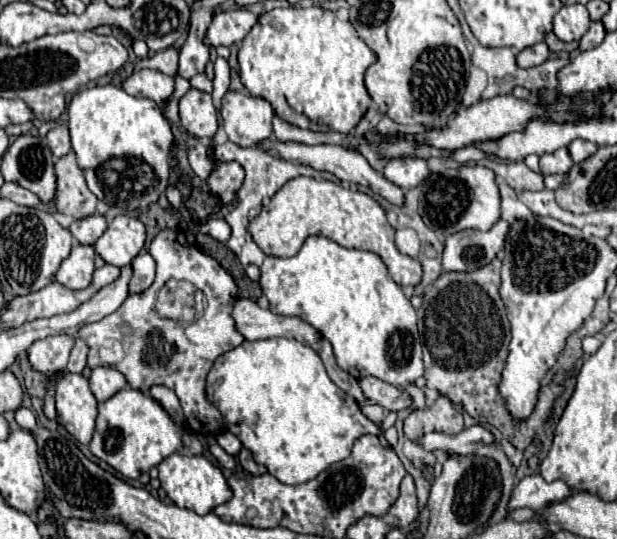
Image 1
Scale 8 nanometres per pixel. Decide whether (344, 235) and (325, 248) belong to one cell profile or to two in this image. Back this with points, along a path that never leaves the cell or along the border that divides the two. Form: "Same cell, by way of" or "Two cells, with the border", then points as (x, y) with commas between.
Two cells, with the border (298, 253), (306, 238), (313, 235), (330, 238), (330, 240), (337, 242), (340, 246), (344, 246), (344, 248), (368, 250)

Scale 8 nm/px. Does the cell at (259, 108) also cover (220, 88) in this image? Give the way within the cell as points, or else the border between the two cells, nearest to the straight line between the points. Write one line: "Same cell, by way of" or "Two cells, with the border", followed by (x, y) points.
Two cells, with the border (221, 126), (223, 123), (223, 119), (220, 113), (220, 110), (222, 108), (222, 98), (224, 98), (224, 94), (226, 94), (226, 92), (229, 90)

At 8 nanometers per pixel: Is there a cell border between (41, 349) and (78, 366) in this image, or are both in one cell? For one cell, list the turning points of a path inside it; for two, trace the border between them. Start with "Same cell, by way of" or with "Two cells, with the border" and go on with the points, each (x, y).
Two cells, with the border (65, 370), (69, 360), (69, 355), (71, 354), (71, 351), (74, 349), (77, 339)

